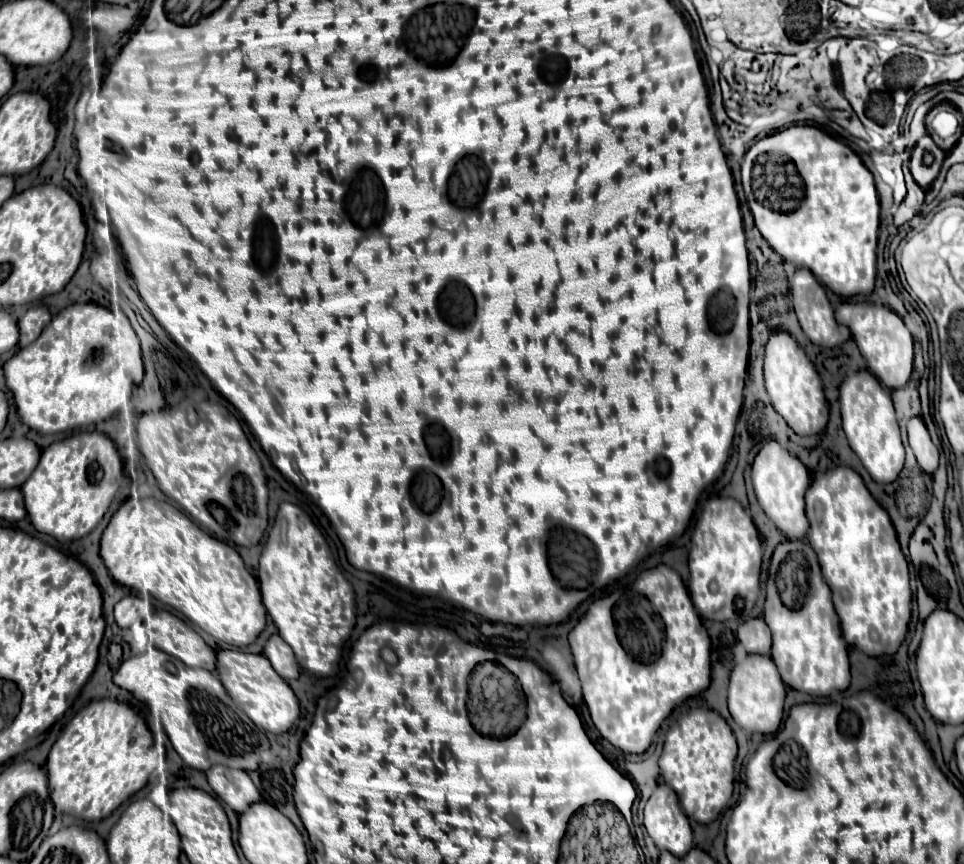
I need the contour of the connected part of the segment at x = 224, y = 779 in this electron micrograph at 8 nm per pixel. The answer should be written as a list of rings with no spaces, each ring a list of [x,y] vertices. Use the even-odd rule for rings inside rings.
[[[214,766],[206,772],[206,778],[216,796],[226,802],[236,814],[242,814],[250,804],[260,802],[260,792],[250,780],[248,772]]]

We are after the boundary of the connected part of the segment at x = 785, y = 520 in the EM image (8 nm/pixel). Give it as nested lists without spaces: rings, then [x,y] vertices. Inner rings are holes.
[[[774,440],[766,442],[762,446],[762,450],[758,452],[758,456],[754,458],[752,482],[754,482],[758,502],[764,508],[766,516],[778,526],[778,530],[794,540],[804,540],[808,534],[808,528],[810,528],[810,522],[806,518],[806,504],[804,504],[806,490],[812,482],[810,478],[812,476],[810,476],[808,468]]]

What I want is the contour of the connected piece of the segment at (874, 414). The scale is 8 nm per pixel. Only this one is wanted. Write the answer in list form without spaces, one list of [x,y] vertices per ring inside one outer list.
[[[870,372],[848,374],[840,386],[840,408],[842,408],[842,428],[846,432],[850,448],[862,460],[870,476],[880,484],[890,484],[898,478],[904,468],[904,446],[900,440],[900,426],[894,414],[892,398],[882,384]]]

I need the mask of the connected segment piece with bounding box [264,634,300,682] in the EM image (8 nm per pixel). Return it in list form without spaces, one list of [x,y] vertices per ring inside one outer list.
[[[270,636],[264,648],[264,656],[270,660],[272,668],[282,676],[282,680],[290,682],[300,676],[300,666],[294,660],[294,652],[290,652],[290,646],[278,636]]]

